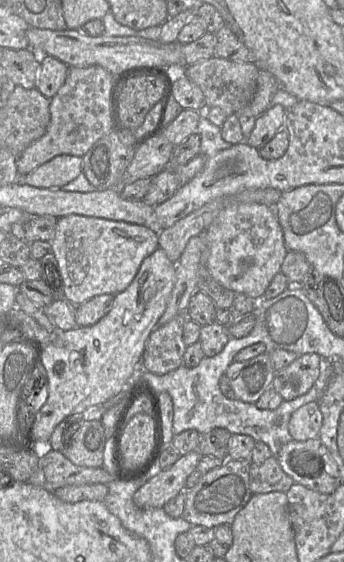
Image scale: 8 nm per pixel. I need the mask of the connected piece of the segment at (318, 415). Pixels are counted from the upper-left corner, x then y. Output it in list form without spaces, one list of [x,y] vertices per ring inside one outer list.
[[[318,401],[299,407],[290,417],[288,430],[294,440],[305,441],[320,437],[323,415]]]

